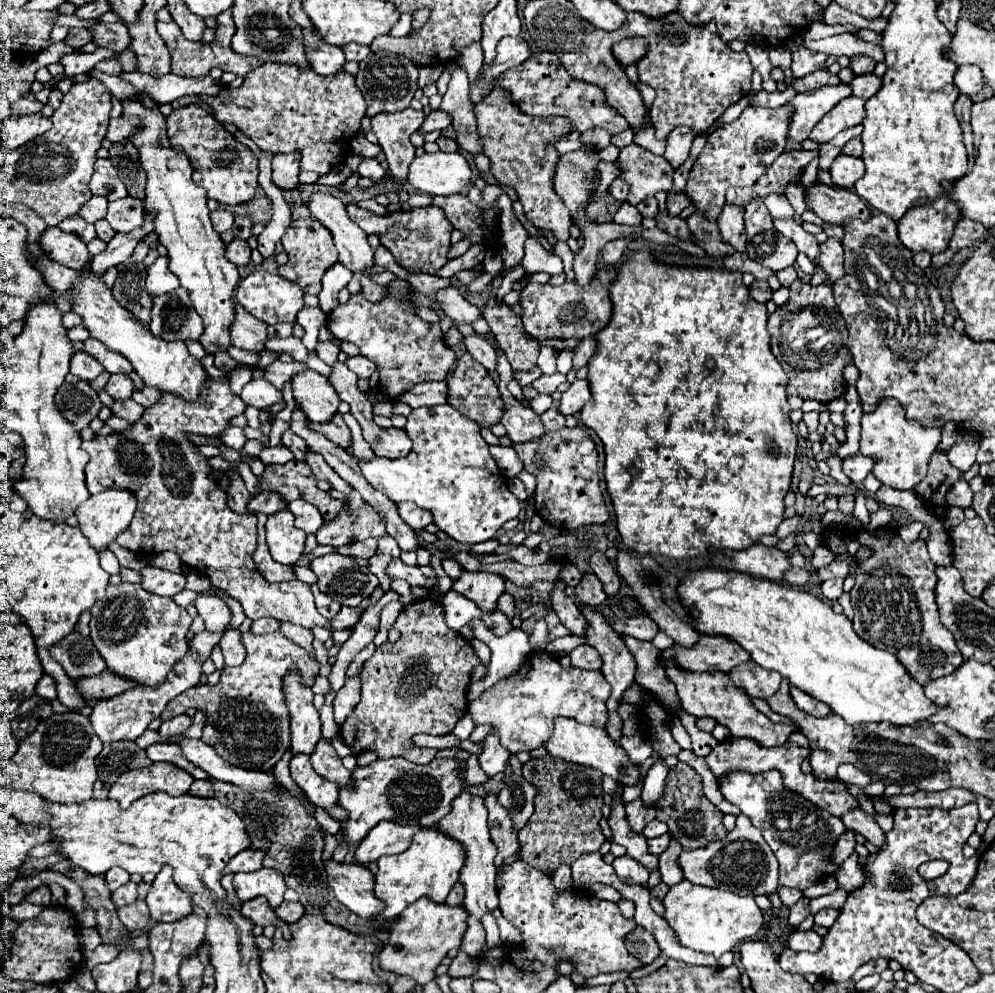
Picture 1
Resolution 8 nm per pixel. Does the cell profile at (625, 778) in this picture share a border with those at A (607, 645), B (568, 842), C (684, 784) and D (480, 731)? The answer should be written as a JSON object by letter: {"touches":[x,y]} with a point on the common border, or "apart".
{"A":{"touches":[611,737]},"B":{"touches":[577,763]},"C":"apart","D":{"touches":[575,721]}}

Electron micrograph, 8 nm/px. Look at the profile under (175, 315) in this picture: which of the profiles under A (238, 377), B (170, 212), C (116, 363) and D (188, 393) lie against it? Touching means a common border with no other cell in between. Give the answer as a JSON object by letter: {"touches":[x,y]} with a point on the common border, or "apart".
{"A":"apart","B":{"touches":[195,310]},"C":"apart","D":{"touches":[163,338]}}

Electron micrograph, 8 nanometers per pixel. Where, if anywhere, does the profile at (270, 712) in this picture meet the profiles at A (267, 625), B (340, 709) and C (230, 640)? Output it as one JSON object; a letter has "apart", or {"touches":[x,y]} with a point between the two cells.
{"A":{"touches":[263,633]},"B":"apart","C":{"touches":[245,654]}}

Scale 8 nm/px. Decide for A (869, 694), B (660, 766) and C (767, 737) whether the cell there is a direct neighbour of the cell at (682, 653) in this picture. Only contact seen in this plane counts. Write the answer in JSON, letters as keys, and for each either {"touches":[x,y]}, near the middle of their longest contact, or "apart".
{"A":{"touches":[730,639]},"B":"apart","C":{"touches":[689,670]}}

